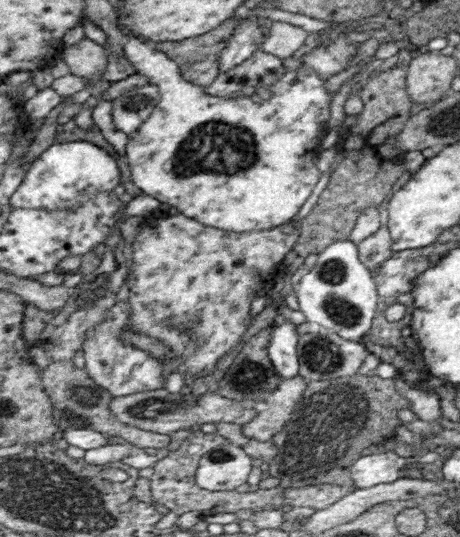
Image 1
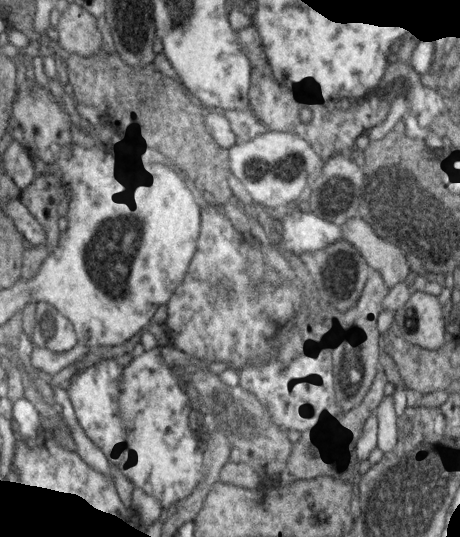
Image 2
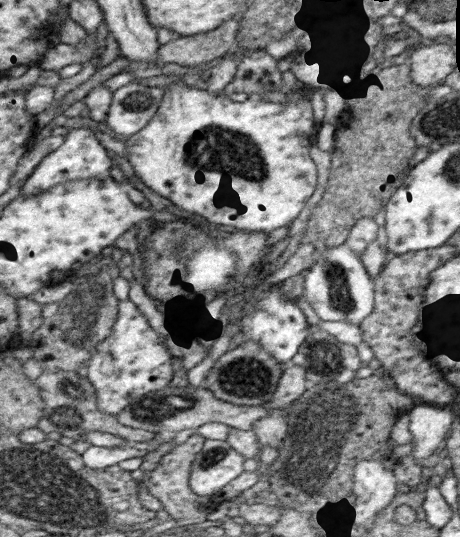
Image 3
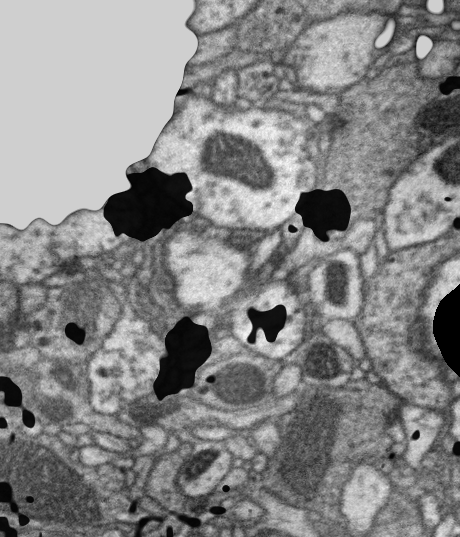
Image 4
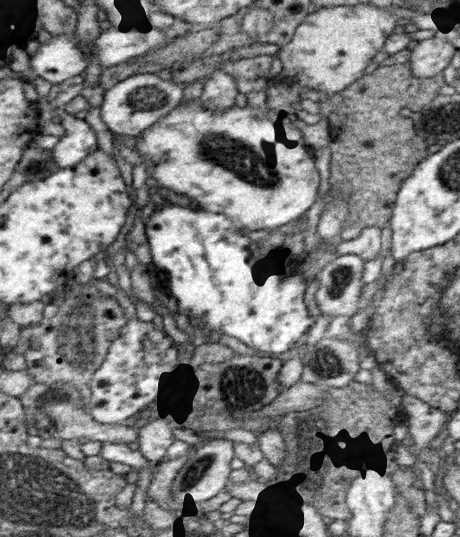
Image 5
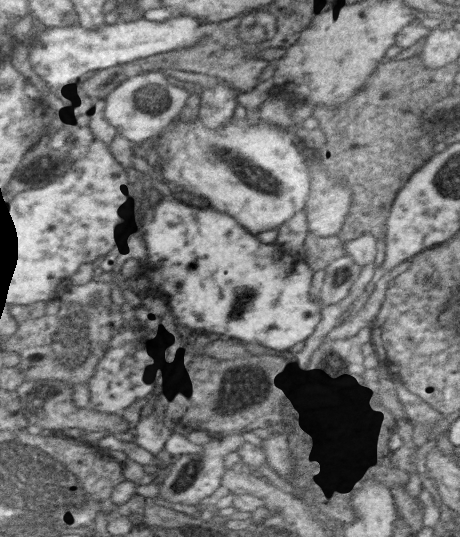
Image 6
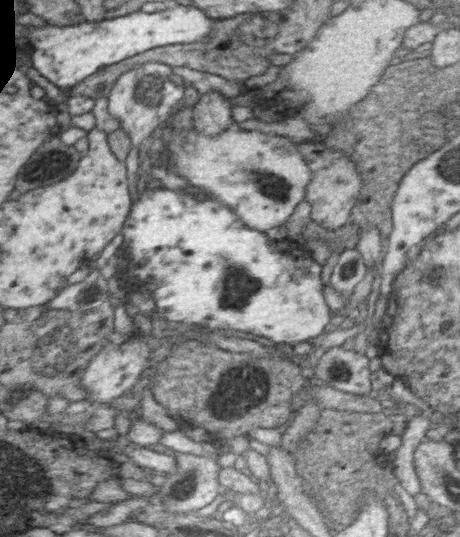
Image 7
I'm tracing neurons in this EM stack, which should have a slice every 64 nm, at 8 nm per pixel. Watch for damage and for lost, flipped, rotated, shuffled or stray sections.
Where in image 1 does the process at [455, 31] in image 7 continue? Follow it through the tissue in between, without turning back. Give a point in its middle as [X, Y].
[430, 78]

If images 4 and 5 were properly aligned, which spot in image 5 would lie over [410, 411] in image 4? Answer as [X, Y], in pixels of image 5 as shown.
[415, 407]

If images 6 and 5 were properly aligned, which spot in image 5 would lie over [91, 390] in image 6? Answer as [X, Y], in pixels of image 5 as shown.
[93, 397]

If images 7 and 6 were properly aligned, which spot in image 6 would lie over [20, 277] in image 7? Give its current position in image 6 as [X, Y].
[22, 275]

